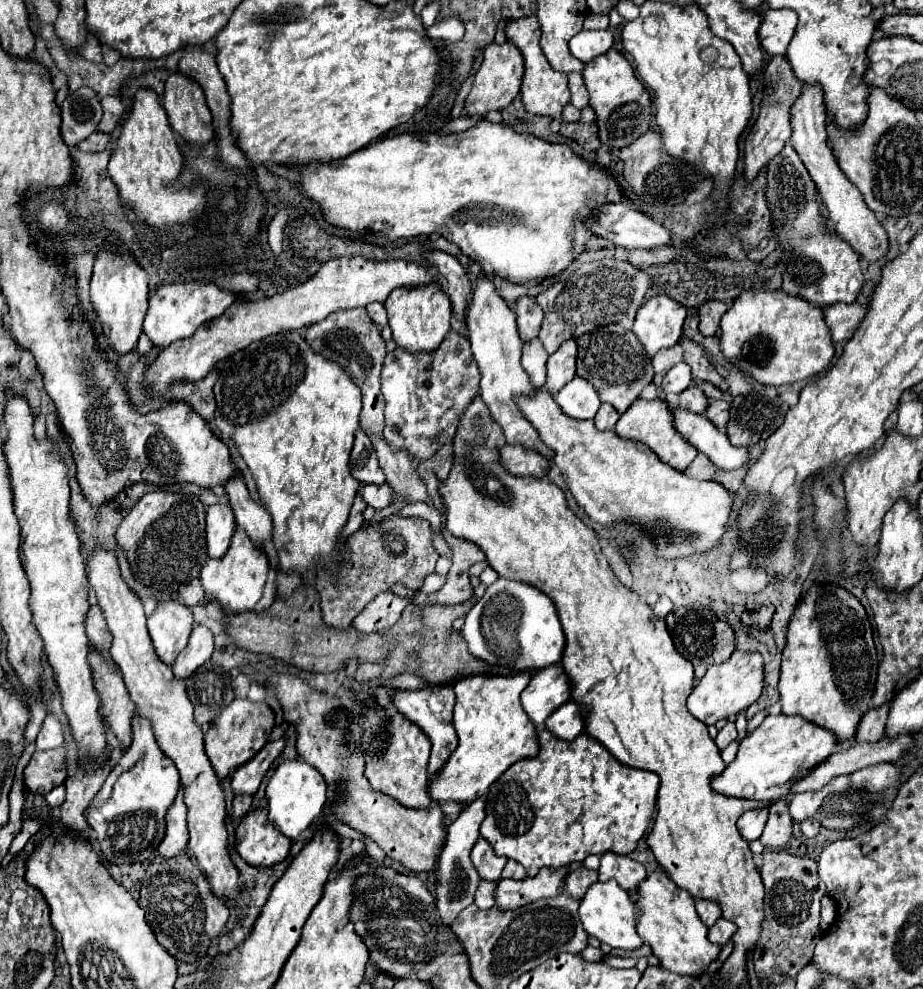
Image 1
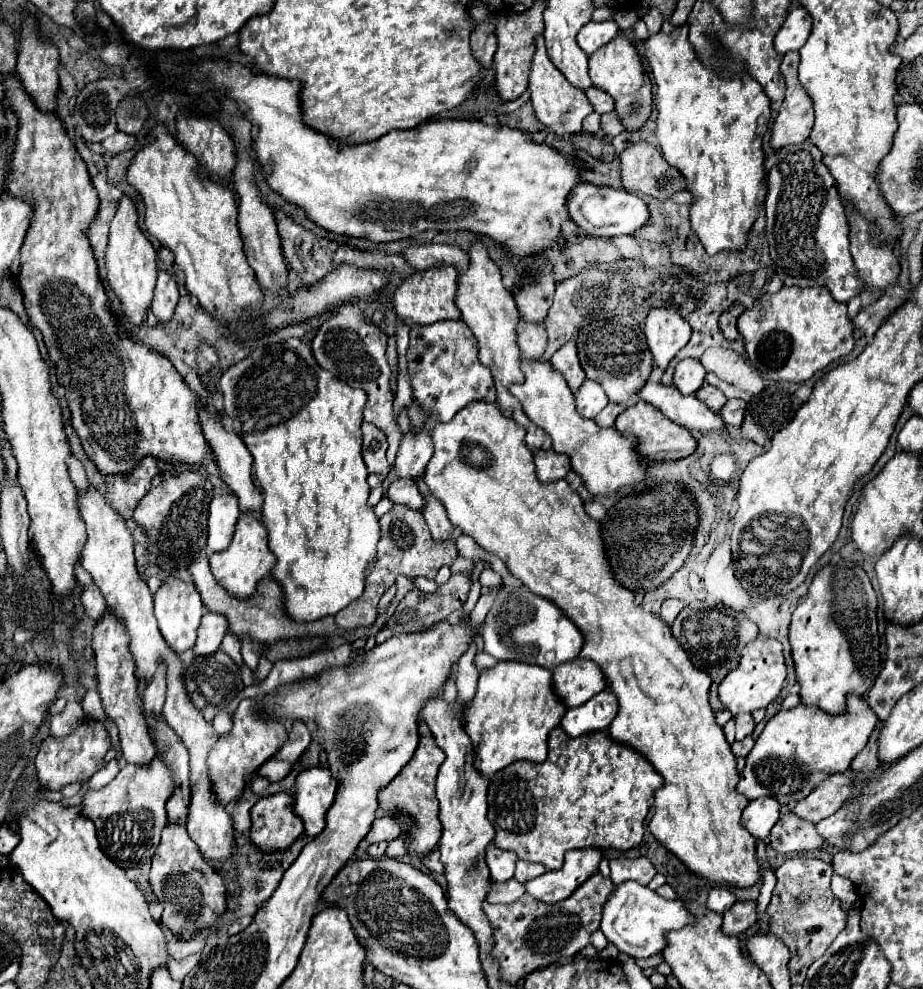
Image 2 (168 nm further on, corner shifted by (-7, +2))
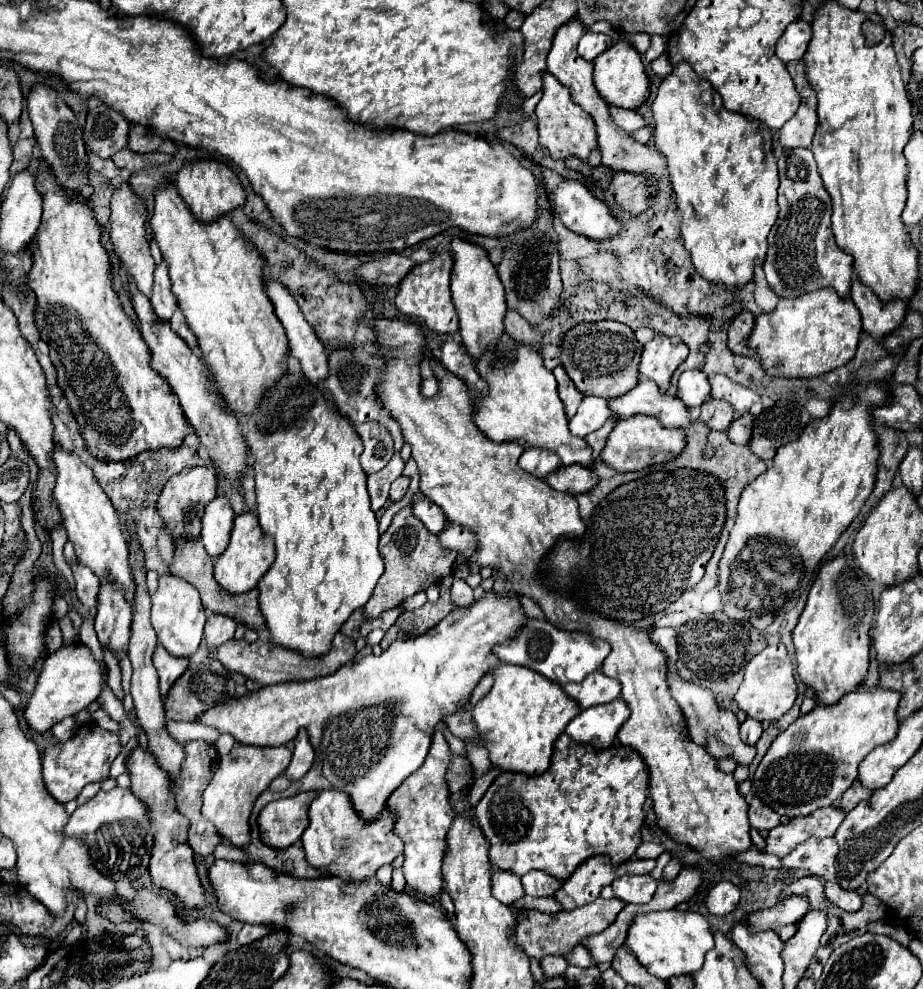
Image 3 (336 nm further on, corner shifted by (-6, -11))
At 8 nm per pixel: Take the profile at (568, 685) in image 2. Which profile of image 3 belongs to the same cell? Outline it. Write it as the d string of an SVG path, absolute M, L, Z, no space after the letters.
M600 670L592 672L592 676L586 676L580 684L566 684L564 686L564 692L570 698L574 698L582 710L620 698L620 690L622 690L620 682L604 676Z

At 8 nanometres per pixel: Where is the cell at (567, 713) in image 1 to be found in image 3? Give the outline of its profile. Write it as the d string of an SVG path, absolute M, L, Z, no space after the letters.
M624 700L598 704L582 710L566 728L566 734L580 742L590 744L598 750L610 748L616 742L616 734L622 724L630 718L630 708Z

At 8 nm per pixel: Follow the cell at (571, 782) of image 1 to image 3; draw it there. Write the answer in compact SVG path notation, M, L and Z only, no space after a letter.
M562 734L554 744L550 768L540 776L522 772L502 772L474 808L478 826L490 842L490 864L494 870L524 876L530 870L542 870L566 880L588 858L604 854L612 864L626 862L640 846L640 826L644 822L644 802L648 792L648 768L632 748L612 746L598 750L578 744Z

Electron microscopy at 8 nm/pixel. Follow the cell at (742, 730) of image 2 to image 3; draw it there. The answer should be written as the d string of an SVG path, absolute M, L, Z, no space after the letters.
M746 718L746 722L740 724L740 736L746 744L756 744L760 734L762 734L762 724L758 720Z

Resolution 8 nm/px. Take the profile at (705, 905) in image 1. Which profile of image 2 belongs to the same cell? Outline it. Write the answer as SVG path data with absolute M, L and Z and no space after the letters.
M711 887L709 899L707 899L707 909L723 915L729 907L733 907L735 901L737 901L737 897L735 897L735 893L731 889L727 889L727 887Z

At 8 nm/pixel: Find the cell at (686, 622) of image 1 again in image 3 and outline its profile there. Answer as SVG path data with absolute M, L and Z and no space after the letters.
M724 612L702 614L696 620L688 620L678 630L678 652L680 658L676 662L680 676L686 680L700 684L714 692L720 708L732 710L738 714L738 704L734 702L734 694L742 682L744 668L752 656L766 648L766 638L750 624L750 622L736 622L728 618Z

